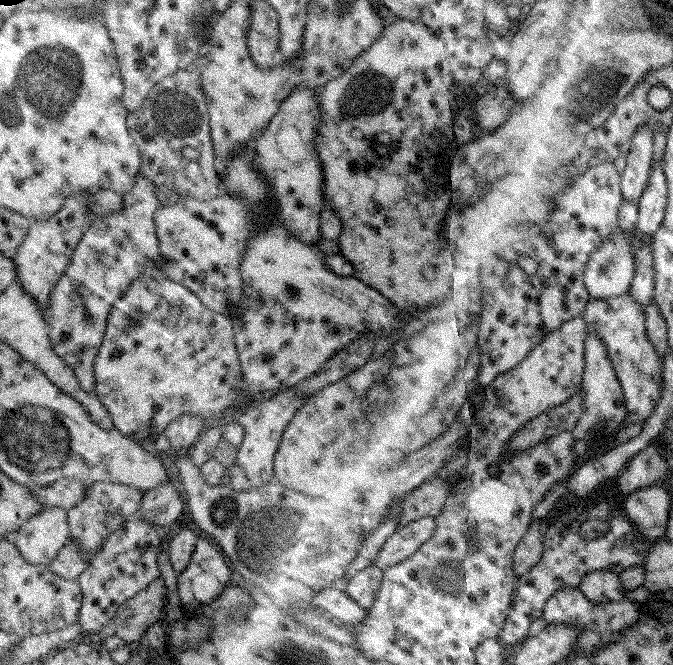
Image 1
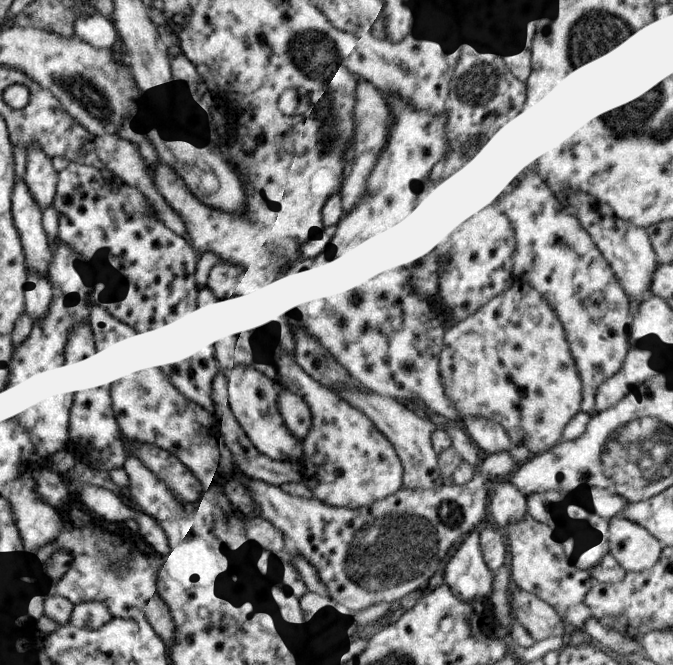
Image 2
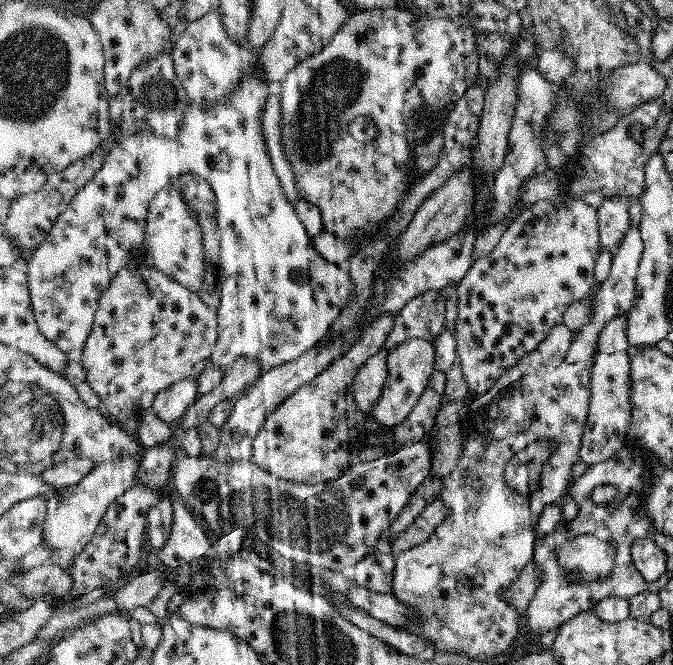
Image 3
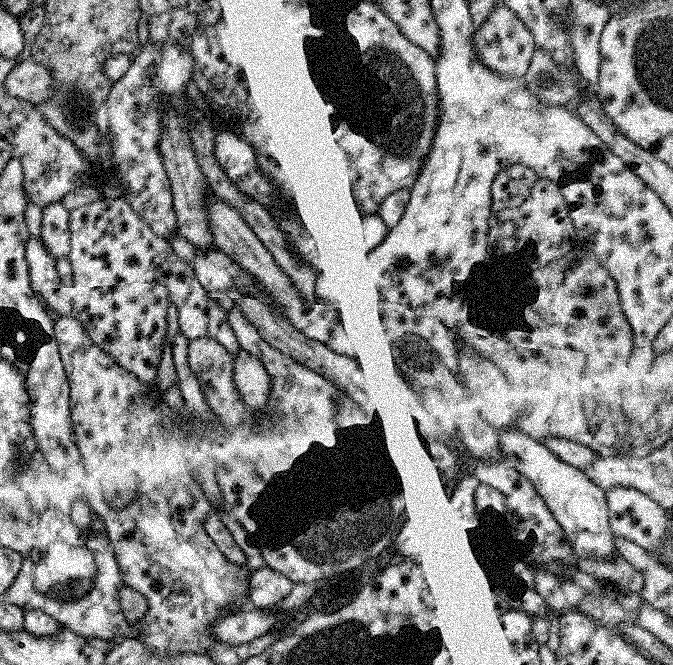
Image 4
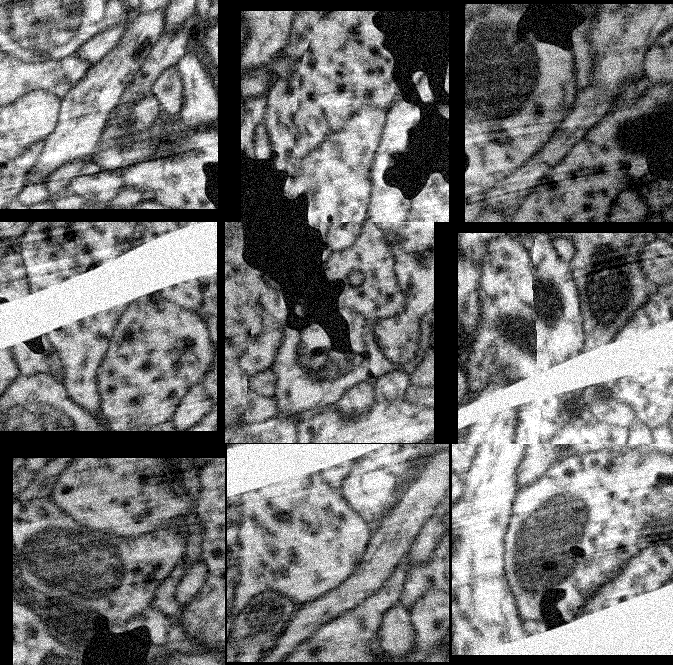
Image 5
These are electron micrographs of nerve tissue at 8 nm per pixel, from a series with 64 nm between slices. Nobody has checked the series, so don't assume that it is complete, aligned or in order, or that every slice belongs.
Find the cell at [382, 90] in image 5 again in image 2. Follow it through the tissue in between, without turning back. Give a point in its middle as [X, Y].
[143, 271]

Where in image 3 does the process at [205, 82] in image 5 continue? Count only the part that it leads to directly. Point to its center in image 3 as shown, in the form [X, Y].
[189, 550]

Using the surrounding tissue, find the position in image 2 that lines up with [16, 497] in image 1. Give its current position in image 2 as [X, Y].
[656, 506]

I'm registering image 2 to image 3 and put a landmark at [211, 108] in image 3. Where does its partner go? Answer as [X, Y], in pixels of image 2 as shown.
[429, 100]

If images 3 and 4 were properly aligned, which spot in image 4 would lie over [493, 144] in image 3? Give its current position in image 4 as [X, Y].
[169, 146]

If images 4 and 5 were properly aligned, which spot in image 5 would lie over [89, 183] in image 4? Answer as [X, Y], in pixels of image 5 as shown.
[608, 401]

